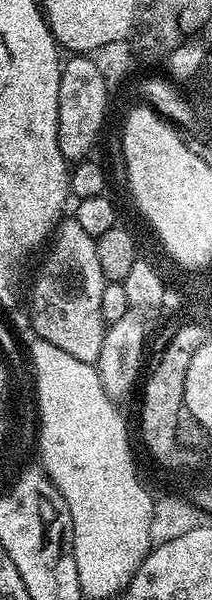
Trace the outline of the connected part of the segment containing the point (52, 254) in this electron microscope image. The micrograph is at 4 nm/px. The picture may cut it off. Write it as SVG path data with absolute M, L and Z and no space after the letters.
M73 217L63 218L49 240L50 252L42 259L38 267L38 276L34 279L34 296L30 299L30 323L34 326L37 338L44 343L56 345L56 349L64 349L64 353L72 353L85 363L95 364L100 357L100 349L104 344L108 328L106 318L102 315L102 302L107 280L100 269L100 257L96 257L95 236L84 233Z

